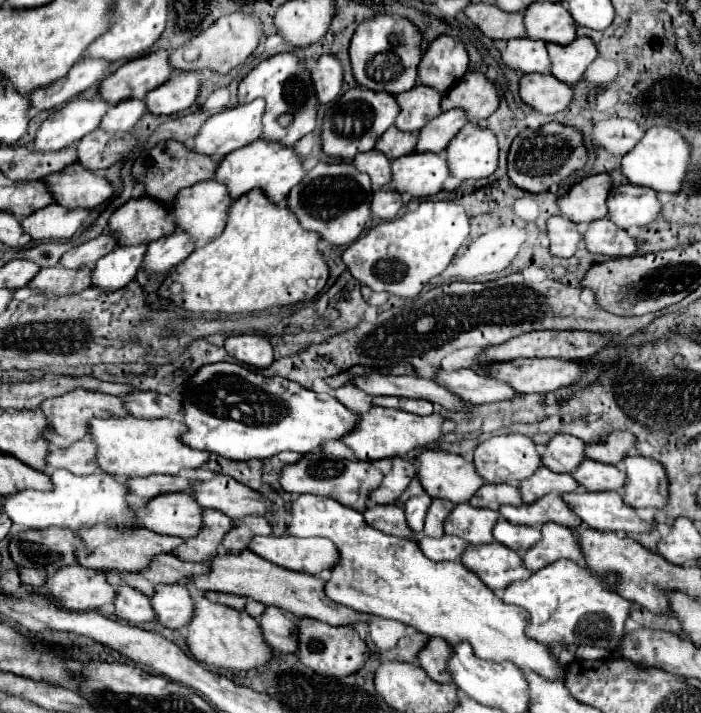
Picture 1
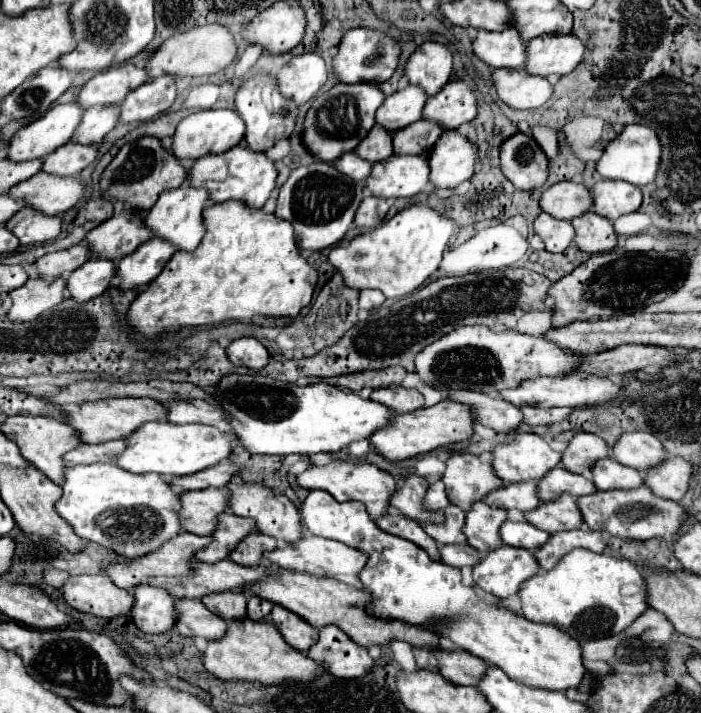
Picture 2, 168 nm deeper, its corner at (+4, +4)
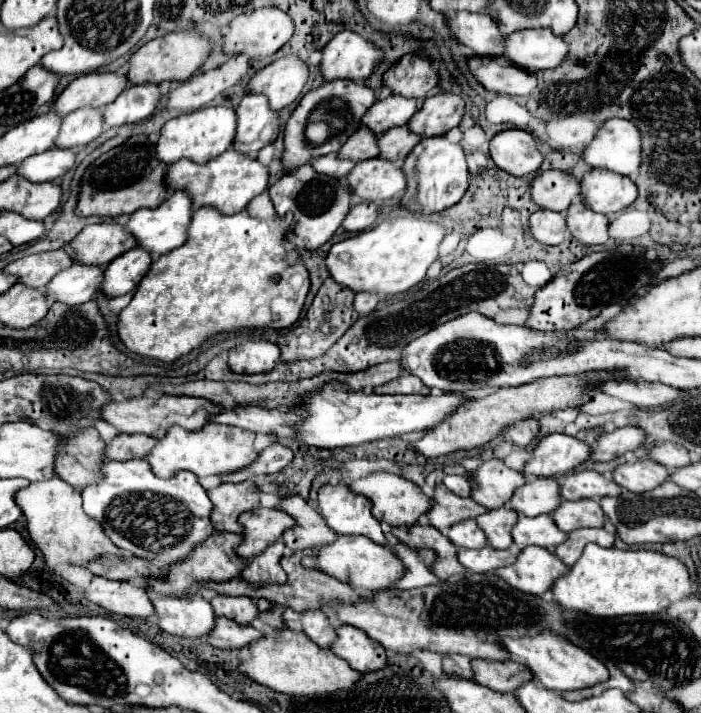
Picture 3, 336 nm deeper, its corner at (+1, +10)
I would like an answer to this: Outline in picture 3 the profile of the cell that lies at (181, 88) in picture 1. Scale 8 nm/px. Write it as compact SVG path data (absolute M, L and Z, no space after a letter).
M127 85L123 93L103 111L105 129L119 127L125 123L137 123L155 113L159 103L159 87L157 85Z

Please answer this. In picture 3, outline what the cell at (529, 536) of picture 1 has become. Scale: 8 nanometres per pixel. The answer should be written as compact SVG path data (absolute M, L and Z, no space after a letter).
M519 515L519 521L513 527L513 541L519 551L529 545L555 549L557 545L561 545L561 541L567 541L567 537L569 537L567 533L557 529L551 515L537 515L537 517Z

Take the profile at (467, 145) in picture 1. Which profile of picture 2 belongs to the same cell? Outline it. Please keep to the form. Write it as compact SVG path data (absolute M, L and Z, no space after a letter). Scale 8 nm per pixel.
M456 129L444 131L430 151L430 181L438 193L450 193L458 183L468 181L478 163L478 147Z

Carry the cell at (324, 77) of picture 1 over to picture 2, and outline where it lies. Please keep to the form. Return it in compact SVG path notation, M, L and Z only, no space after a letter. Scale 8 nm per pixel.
M318 53L292 57L292 61L282 67L276 79L282 95L288 95L288 99L294 99L294 103L304 105L328 81L326 61Z

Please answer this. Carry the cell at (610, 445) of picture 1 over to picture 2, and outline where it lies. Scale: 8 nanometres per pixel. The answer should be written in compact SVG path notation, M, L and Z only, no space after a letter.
M634 431L634 433L622 433L612 447L614 461L634 467L638 471L648 471L650 467L662 463L662 459L668 457L668 453L662 449L662 443L646 431Z

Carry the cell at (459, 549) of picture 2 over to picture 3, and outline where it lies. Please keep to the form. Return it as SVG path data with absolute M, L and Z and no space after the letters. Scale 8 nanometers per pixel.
M485 547L485 549L459 549L457 553L459 553L461 565L475 573L495 571L499 567L513 565L517 559L517 551L513 551L513 549L499 551L493 547Z

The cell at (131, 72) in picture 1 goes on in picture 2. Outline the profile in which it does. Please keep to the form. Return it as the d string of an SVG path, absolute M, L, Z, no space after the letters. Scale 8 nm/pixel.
M120 63L106 71L100 71L94 75L78 95L78 103L82 103L84 109L92 105L120 105L122 99L142 83L146 83L150 77L146 69L138 69L132 63Z

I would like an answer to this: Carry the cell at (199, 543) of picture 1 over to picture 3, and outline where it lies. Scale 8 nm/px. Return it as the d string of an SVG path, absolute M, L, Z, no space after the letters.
M259 507L259 513L243 513L241 525L245 525L245 541L237 547L237 553L243 559L251 559L267 549L271 543L281 539L281 535L295 525L295 519L281 509Z

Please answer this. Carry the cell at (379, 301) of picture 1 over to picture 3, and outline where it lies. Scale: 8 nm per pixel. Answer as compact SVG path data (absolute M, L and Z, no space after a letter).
M357 293L353 307L359 315L369 315L377 307L377 303L379 303L379 297L373 297L373 295L367 295L367 293Z

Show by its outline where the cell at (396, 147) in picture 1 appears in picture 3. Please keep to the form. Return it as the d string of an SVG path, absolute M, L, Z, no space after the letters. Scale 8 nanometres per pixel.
M367 127L357 129L357 133L353 133L349 137L349 141L345 141L345 145L337 151L337 157L349 159L353 163L373 159L377 155L379 155L379 149L377 149L375 133L371 129L367 129Z

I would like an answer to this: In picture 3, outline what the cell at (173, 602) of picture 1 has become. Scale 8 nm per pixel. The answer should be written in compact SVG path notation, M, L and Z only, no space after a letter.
M217 617L215 629L207 641L219 649L241 649L251 645L253 641L259 641L261 637L265 637L265 633L251 625L237 625L235 621Z

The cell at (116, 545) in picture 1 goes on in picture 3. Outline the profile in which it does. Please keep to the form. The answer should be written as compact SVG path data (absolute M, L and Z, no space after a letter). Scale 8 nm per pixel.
M217 531L213 537L209 537L205 543L201 543L197 547L197 551L191 553L191 557L175 567L169 567L167 571L167 579L161 581L161 579L153 579L153 581L147 581L147 587L161 593L161 595L177 595L177 597L183 597L185 593L197 589L199 583L205 583L205 581L215 581L215 583L223 583L223 581L231 581L233 577L239 577L241 571L245 569L245 559L241 559L235 549L241 545L245 537L243 535L237 535L237 533L221 533Z

